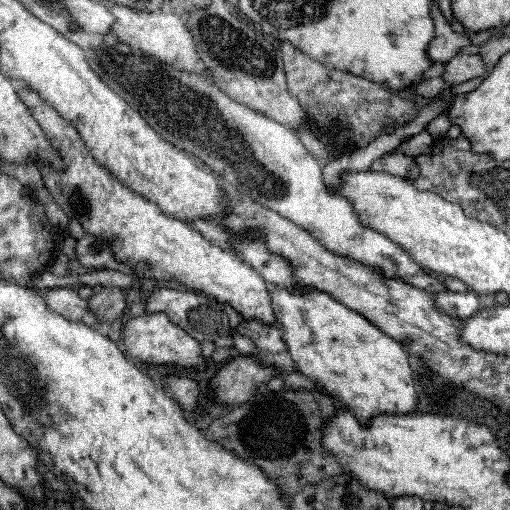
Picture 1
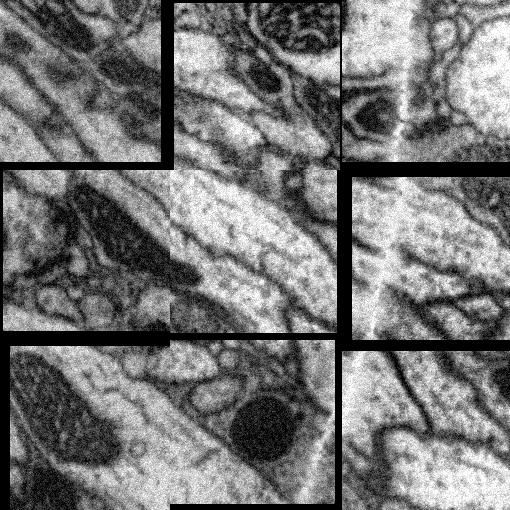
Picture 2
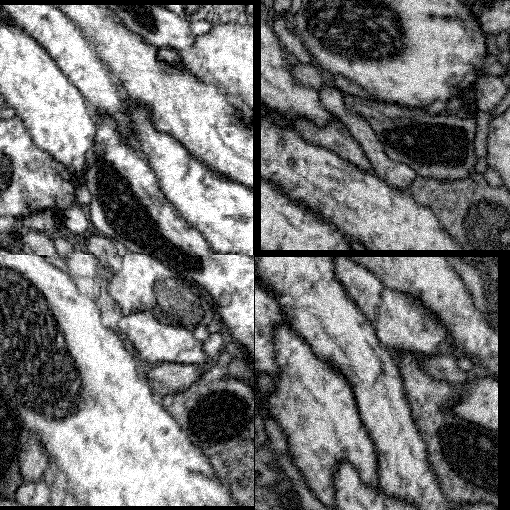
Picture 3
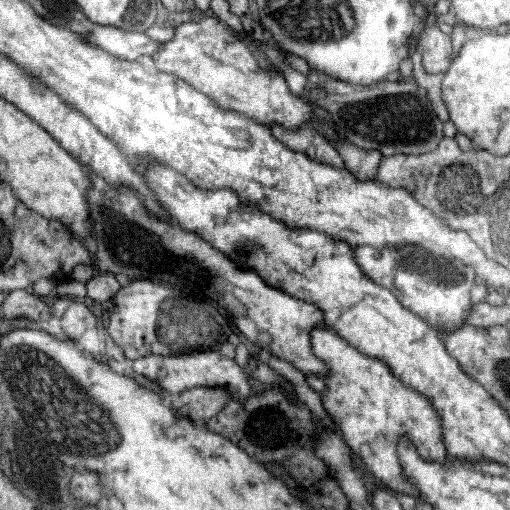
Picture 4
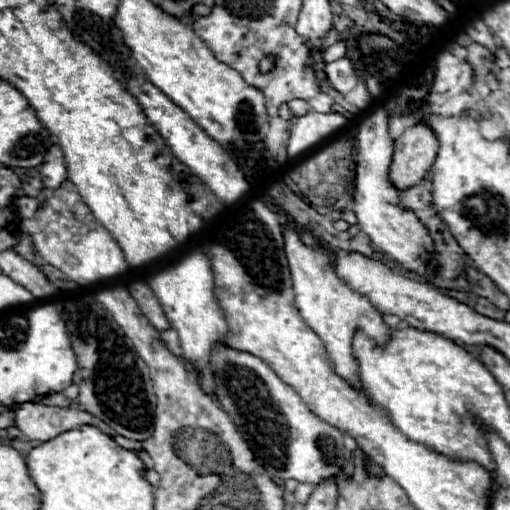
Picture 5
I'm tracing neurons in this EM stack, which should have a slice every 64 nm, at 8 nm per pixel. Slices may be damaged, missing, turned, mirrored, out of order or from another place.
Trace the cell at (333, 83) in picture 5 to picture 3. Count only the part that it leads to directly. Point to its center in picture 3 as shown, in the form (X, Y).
(82, 260)

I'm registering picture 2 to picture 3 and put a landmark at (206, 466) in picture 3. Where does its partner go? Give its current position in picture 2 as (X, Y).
(268, 481)

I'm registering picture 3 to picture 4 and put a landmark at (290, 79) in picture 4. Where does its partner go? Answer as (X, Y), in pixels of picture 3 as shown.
(325, 87)

